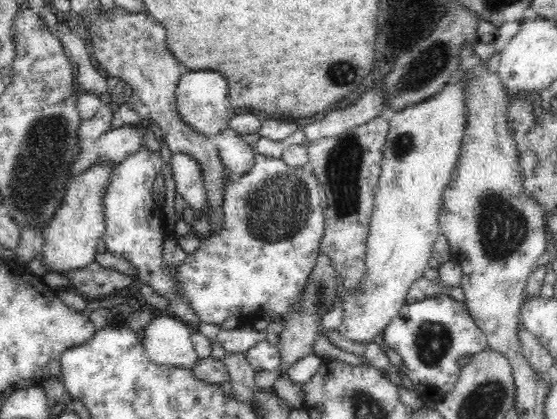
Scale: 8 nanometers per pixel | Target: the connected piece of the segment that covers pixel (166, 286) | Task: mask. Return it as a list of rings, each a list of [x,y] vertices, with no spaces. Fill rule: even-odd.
[[[141,147],[116,164],[101,202],[104,203],[104,224],[107,252],[122,256],[137,268],[137,282],[148,284],[158,294],[168,298],[168,314],[187,325],[200,325],[196,312],[188,302],[176,294],[176,269],[164,265],[163,247],[168,236],[164,232],[162,209],[152,196],[156,174],[163,170],[164,163],[160,152]]]

